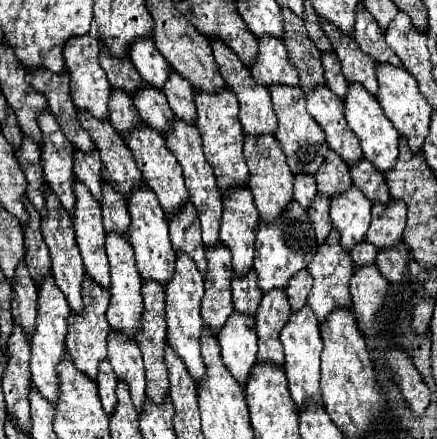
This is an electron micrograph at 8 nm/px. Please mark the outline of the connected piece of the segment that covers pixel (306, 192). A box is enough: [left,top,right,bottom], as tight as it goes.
[294,175,316,209]

